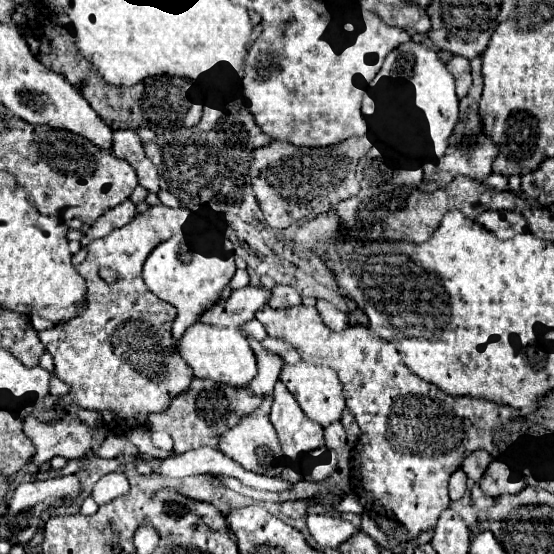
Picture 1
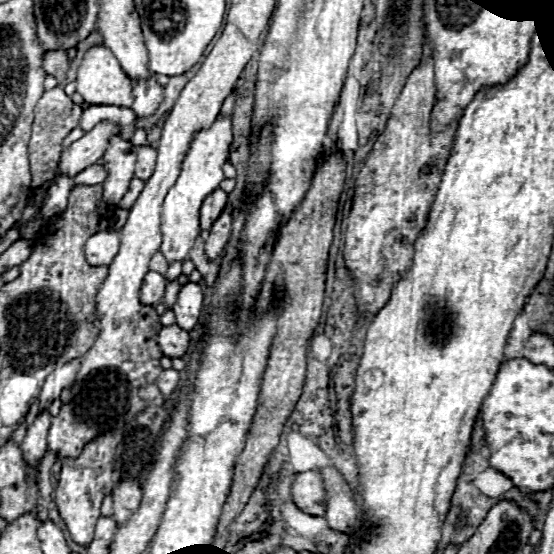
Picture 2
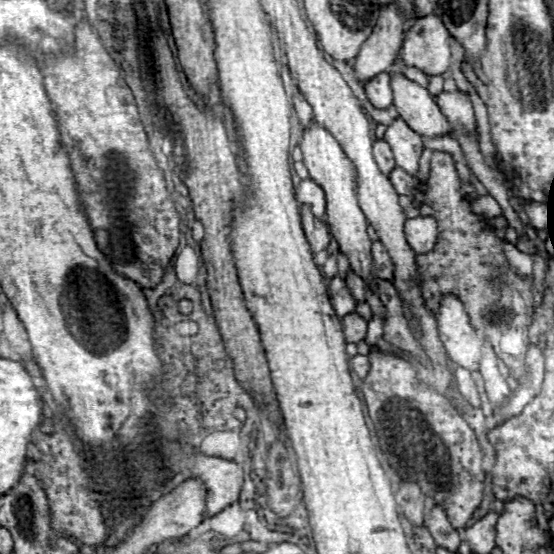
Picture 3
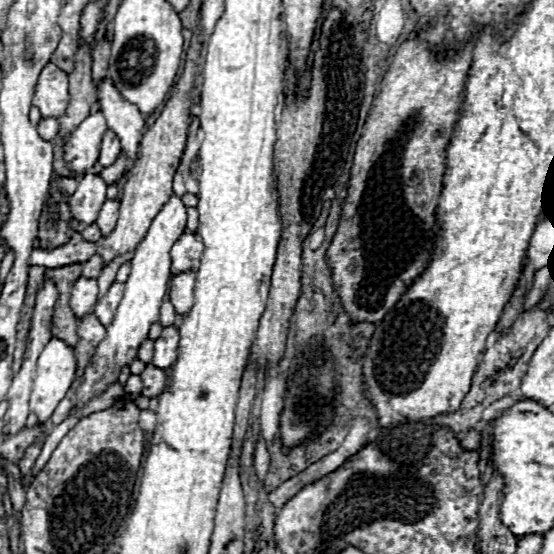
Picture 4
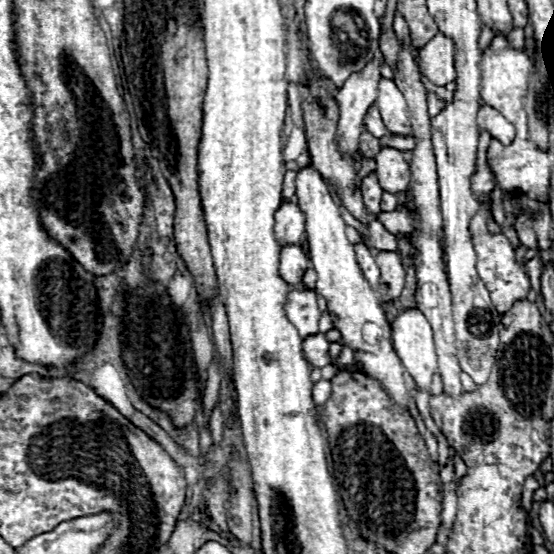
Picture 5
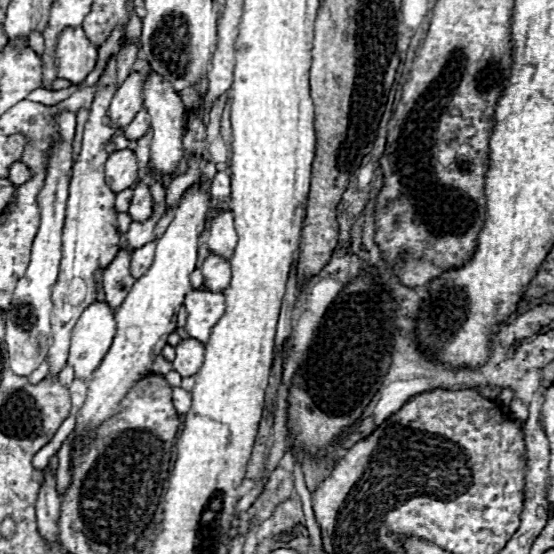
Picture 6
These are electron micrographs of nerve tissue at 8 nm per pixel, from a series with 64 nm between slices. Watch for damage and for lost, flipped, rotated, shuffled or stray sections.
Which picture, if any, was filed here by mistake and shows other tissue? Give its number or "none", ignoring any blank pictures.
1

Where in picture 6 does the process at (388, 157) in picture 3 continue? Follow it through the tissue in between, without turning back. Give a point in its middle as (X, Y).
(140, 210)

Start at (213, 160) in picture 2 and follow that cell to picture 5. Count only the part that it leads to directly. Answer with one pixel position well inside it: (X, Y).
(353, 304)

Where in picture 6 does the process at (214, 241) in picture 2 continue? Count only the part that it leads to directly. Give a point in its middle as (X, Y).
(215, 272)

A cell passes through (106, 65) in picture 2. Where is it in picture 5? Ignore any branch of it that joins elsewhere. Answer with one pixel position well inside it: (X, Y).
(437, 58)

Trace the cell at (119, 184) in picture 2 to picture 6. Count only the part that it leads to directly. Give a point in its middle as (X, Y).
(120, 173)

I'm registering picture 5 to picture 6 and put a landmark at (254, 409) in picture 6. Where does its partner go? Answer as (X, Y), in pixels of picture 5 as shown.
(246, 403)

